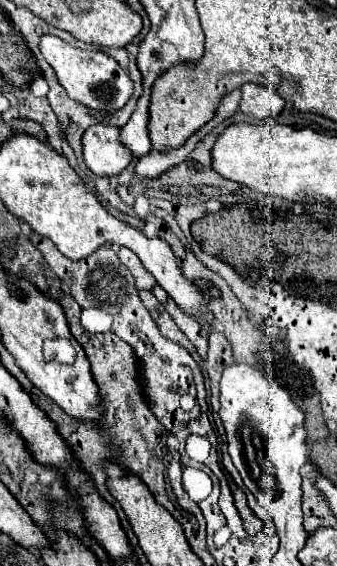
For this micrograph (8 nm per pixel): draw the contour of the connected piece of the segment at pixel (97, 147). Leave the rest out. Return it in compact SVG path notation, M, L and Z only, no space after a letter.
M91 125L83 135L83 155L87 167L101 177L119 175L133 159L121 143L121 131L113 125Z

